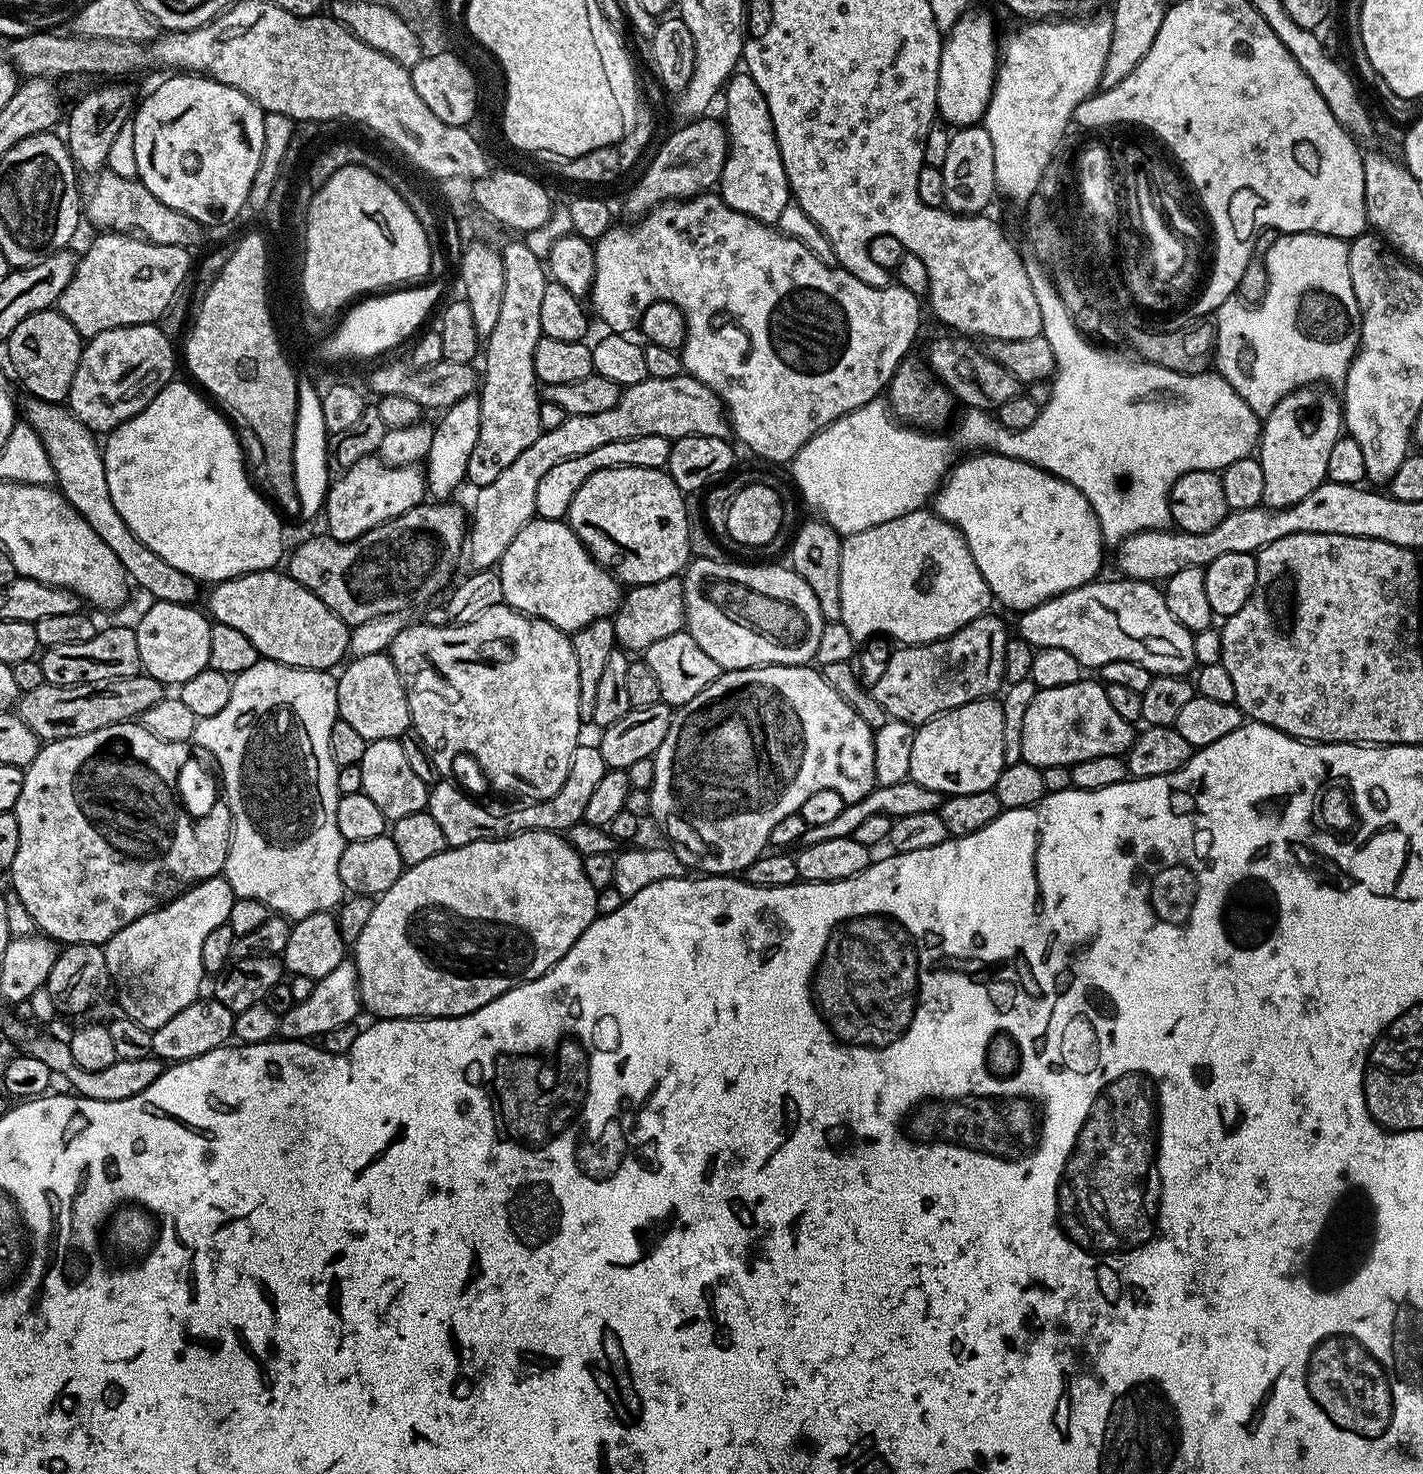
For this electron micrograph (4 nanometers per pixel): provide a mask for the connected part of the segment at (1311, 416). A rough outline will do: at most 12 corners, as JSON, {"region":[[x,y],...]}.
{"region":[[1324,386],[1282,397],[1262,424],[1263,507],[1328,480],[1342,404]]}

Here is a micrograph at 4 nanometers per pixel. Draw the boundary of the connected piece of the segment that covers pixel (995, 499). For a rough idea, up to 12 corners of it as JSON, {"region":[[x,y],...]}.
{"region":[[997,452],[952,465],[934,508],[993,597],[1028,612],[1101,575],[1071,480]]}

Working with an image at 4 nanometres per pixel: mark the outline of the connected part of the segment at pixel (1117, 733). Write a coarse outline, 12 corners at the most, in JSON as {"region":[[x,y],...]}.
{"region":[[1106,687],[1041,688],[1022,761],[1067,768],[1124,756],[1134,728]]}

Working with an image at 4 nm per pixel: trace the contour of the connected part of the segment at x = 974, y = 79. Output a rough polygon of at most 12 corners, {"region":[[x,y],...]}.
{"region":[[969,10],[938,66],[939,119],[984,119],[998,67],[992,20]]}

